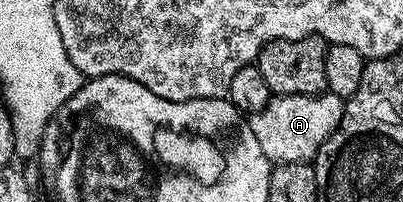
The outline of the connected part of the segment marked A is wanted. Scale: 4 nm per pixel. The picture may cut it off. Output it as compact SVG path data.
M287 92L271 97L263 110L251 113L248 121L252 128L252 136L260 144L260 152L271 164L279 162L310 162L318 149L336 132L342 119L344 100L329 92L316 94L296 94Z

